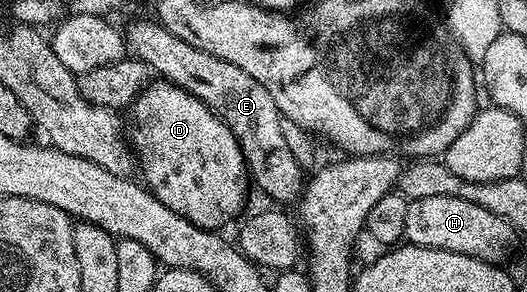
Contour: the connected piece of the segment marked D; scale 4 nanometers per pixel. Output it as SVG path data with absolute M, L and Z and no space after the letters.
M151 80L131 103L129 114L135 117L136 130L132 134L130 131L129 142L137 155L138 169L139 166L143 169L142 185L151 191L153 197L161 200L165 208L177 212L203 230L214 231L223 228L219 226L242 212L249 187L247 160L231 129L204 102L172 82Z

